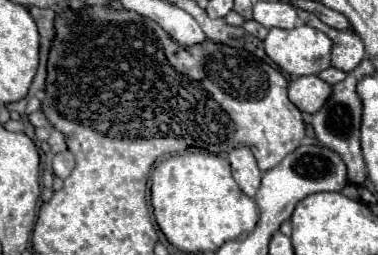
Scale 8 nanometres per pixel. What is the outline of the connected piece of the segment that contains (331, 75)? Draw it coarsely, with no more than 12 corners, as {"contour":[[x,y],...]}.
{"contour":[[335,67],[321,71],[325,83],[335,85],[345,79],[343,71]]}

